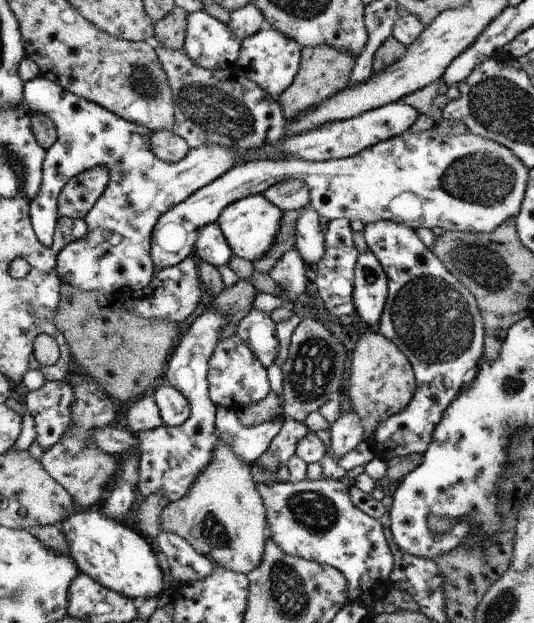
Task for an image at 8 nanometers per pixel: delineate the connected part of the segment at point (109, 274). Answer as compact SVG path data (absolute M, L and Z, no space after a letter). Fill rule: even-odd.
M41 76L24 84L23 99L33 114L46 115L55 123L57 129L56 144L47 150L47 156L44 158L40 193L33 199L33 218L39 220L37 234L45 234L45 218L57 218L57 196L73 176L96 166L105 167L109 175L105 190L85 215L86 235L64 246L56 258L56 269L63 282L86 291L103 291L109 294L121 292L127 296L151 284L157 271L151 258L152 234L161 216L176 204L191 197L197 190L203 189L217 177L227 173L237 164L238 156L242 155L235 147L201 145L191 148L183 160L176 163L167 162L160 159L149 146L149 139L155 131L129 122L96 102L74 95L56 82Z

